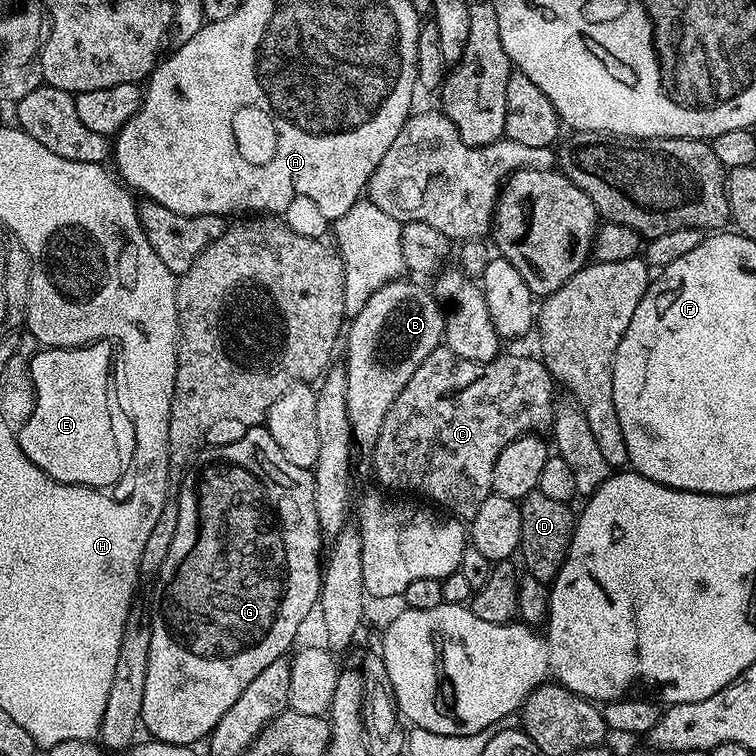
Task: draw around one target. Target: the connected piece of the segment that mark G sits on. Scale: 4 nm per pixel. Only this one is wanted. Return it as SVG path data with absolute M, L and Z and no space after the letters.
M257 426L241 431L235 438L209 447L204 454L200 469L197 472L189 471L184 477L183 484L180 485L178 530L174 530L174 542L170 542L170 554L166 554L166 562L162 562L162 570L154 580L156 608L151 609L150 666L146 670L146 694L142 694L142 714L140 715L143 731L151 739L189 746L199 745L200 739L203 741L211 737L214 726L218 726L222 714L226 714L226 710L230 710L230 706L238 702L242 690L246 690L246 686L250 686L250 682L254 682L254 678L258 678L258 674L262 674L262 670L266 670L270 662L289 655L288 647L295 642L304 619L311 612L313 615L317 607L322 571L322 550L320 554L322 533L314 510L312 473L309 469L293 466L282 455L282 450L278 450L278 442L270 438L267 427Z

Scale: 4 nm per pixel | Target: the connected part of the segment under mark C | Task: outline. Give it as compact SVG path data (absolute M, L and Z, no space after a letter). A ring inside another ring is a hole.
M443 346L434 349L422 366L410 374L410 382L402 386L402 394L394 398L394 406L390 406L382 422L382 434L378 434L378 442L372 447L370 459L376 467L379 487L393 488L396 494L417 492L429 496L433 505L441 504L436 506L457 520L472 521L474 514L478 514L478 506L493 495L492 471L498 454L519 436L539 433L552 423L554 381L543 359L533 356L501 354L483 364L458 358Z

